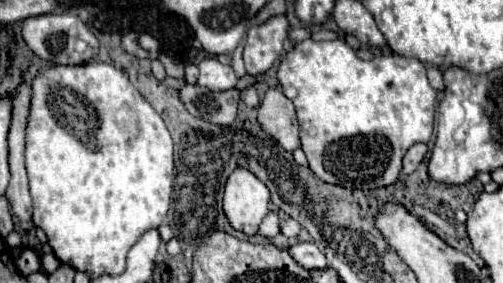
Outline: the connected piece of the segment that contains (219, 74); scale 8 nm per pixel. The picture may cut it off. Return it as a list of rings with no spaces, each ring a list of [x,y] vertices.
[[[209,57],[199,63],[199,81],[197,83],[211,91],[225,91],[225,89],[235,87],[237,75],[231,69],[231,65],[223,65],[217,59]]]

